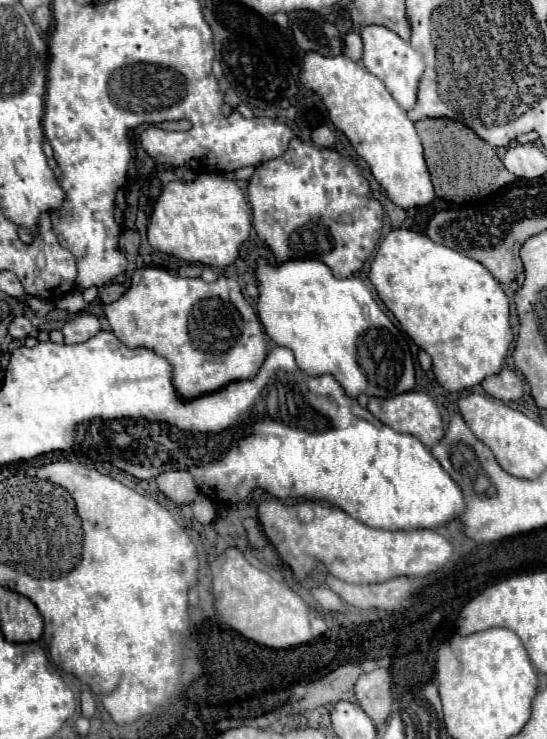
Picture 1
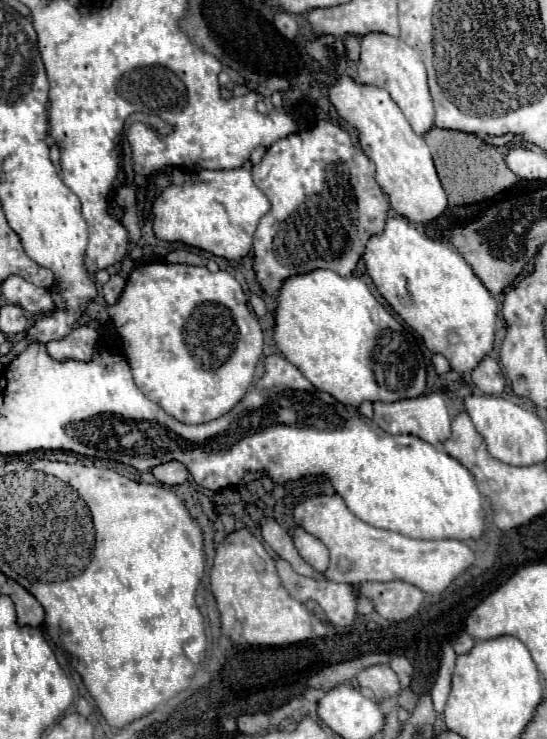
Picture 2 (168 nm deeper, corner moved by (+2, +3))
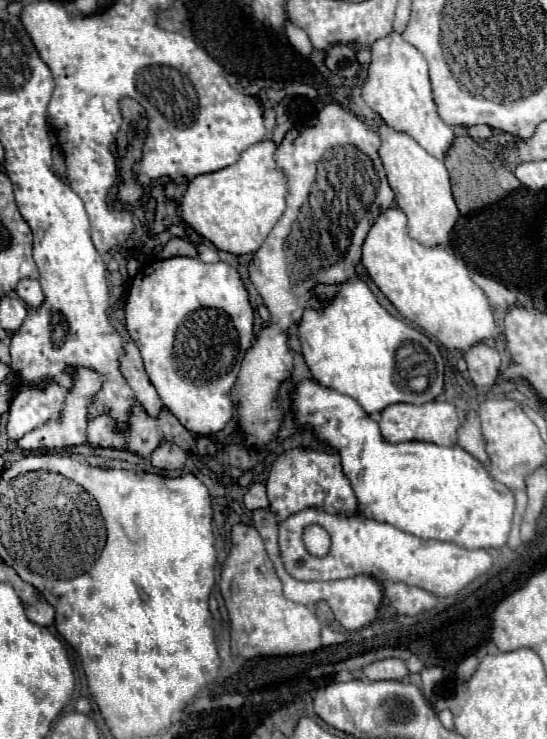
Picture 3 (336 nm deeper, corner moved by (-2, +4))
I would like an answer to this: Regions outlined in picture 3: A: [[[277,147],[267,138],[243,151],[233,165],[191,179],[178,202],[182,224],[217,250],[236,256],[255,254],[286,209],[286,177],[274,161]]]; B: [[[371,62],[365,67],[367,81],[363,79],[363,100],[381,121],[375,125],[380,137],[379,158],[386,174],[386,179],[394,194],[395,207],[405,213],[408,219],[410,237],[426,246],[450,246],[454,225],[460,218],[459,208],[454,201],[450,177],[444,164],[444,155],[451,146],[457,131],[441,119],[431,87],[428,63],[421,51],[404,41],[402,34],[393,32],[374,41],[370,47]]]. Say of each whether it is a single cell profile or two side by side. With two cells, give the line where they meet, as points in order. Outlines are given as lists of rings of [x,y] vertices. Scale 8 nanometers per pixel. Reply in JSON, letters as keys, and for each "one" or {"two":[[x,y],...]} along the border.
{"A":"one","B":{"two":[[381,121],[406,132],[430,154],[443,160]]}}

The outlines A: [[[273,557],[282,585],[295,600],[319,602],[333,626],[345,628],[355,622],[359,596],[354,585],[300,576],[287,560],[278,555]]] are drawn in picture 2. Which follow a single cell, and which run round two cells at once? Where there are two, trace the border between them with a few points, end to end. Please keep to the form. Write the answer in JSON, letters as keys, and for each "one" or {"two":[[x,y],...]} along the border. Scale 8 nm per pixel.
{"A":"one"}

